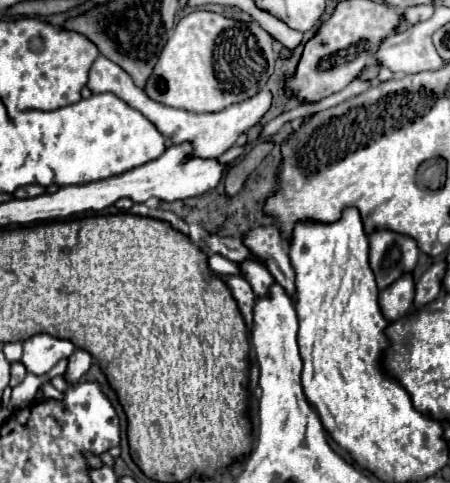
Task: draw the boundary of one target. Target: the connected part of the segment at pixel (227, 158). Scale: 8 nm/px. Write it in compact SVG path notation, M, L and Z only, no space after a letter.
M234 145L228 151L226 151L224 154L222 154L218 159L222 163L230 165L237 158L245 155L244 154L245 149L246 149L246 145L243 145L241 147L237 146L237 145Z

